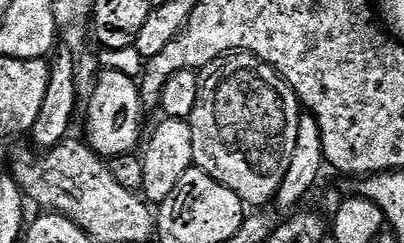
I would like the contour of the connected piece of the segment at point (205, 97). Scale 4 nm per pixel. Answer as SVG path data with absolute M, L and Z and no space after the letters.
M240 51L218 57L205 66L195 111L187 118L191 127L193 164L211 175L215 183L223 183L227 191L235 191L246 206L265 207L268 201L270 204L276 198L279 183L287 173L287 163L291 163L291 151L295 151L302 116L303 106L296 93L268 63L252 53Z

